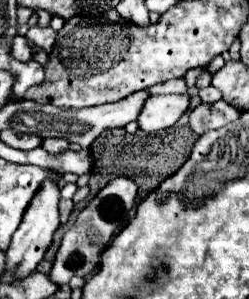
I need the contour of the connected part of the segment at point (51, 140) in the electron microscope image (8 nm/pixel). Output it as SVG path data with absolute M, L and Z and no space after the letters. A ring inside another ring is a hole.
M48 137L48 139L42 139L42 147L52 153L52 155L60 155L64 151L70 149L70 143L66 139L56 139L56 137Z

